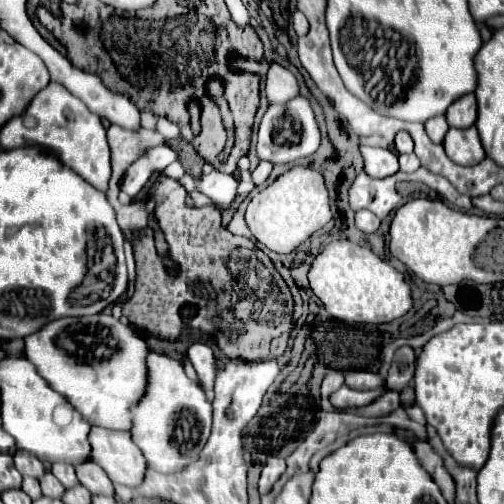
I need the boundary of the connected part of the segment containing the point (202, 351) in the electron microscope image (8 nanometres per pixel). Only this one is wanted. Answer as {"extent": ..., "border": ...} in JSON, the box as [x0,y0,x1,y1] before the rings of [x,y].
{"extent":[187,341,215,399],"border":[[[195,341],[187,349],[187,355],[199,375],[199,383],[201,383],[203,391],[211,399],[213,397],[213,379],[215,379],[215,357],[213,357],[211,347],[201,341]]]}

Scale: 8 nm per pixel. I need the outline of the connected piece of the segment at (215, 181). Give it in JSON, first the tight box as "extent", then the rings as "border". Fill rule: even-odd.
{"extent":[179,173,237,207],"border":[[[185,173],[179,183],[185,187],[187,193],[199,191],[207,196],[211,201],[215,201],[218,207],[229,206],[229,203],[235,199],[235,189],[237,189],[237,179],[233,175],[225,173],[209,173],[200,177],[193,177]]]}

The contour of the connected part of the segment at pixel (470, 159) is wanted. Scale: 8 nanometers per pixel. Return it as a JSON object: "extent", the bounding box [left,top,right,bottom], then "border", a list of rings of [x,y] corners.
{"extent":[443,127,485,165],"border":[[[475,127],[449,129],[447,137],[443,139],[443,147],[447,151],[447,157],[459,165],[475,165],[485,157]]]}

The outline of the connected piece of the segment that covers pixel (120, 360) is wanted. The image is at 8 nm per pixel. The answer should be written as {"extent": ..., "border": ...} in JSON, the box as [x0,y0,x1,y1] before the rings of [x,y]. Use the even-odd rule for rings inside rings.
{"extent":[25,315,147,429],"border":[[[89,315],[89,317],[63,317],[43,325],[35,335],[27,335],[25,341],[25,357],[37,367],[39,375],[49,383],[51,389],[61,393],[71,405],[91,423],[109,429],[131,429],[131,413],[129,407],[143,397],[147,385],[147,343],[137,335],[137,331],[111,315]],[[107,327],[111,339],[115,341],[115,355],[111,359],[99,359],[99,363],[79,363],[79,359],[71,359],[63,347],[101,347],[99,329]]]}

